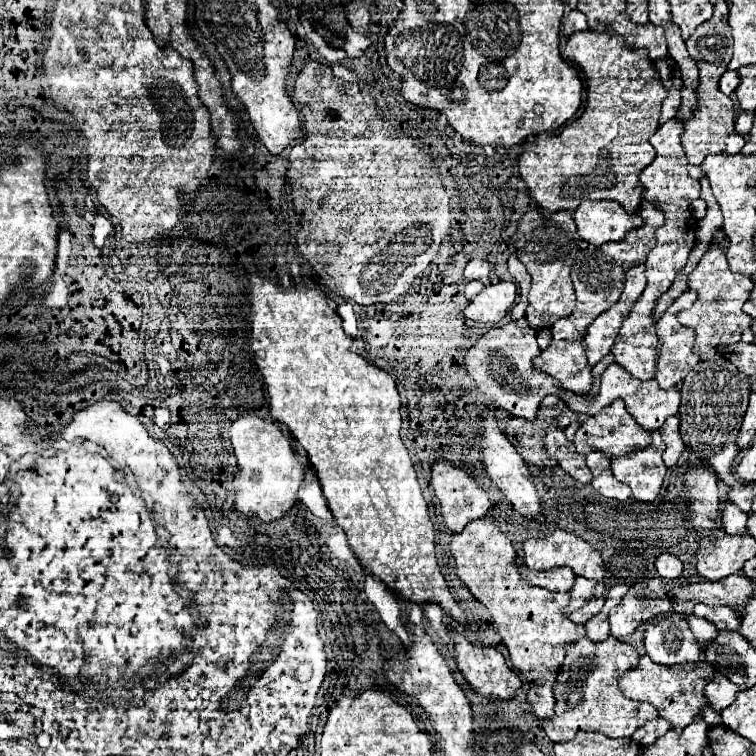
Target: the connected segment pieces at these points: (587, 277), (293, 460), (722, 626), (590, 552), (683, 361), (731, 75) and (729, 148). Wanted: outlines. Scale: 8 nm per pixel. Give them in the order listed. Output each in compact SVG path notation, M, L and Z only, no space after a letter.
M642 202L640 216L644 218L645 225L632 230L624 239L610 242L610 244L602 244L600 248L588 246L586 250L578 252L574 266L572 266L572 282L574 282L574 290L576 290L576 308L570 314L570 318L558 320L552 326L552 336L556 340L568 340L568 342L582 340L586 336L588 326L594 322L594 318L598 318L602 312L606 312L610 306L614 306L618 302L620 292L624 288L624 274L630 268L644 264L642 260L646 260L646 254L656 246L654 233L658 226L662 226L664 214L656 206L650 206L650 202Z
M240 416L236 422L230 426L230 446L234 454L234 508L240 514L256 518L260 524L274 522L282 516L288 514L288 510L298 502L296 492L304 480L306 466L296 458L292 440L282 434L280 426L274 422L266 422L258 416Z
M696 604L694 616L710 620L718 630L728 630L728 632L738 632L740 630L740 618L734 610L728 606L716 608L716 606L706 606L706 604Z
M554 530L550 534L546 534L544 538L526 540L522 544L522 552L524 552L526 566L532 570L550 570L556 566L568 566L574 570L576 576L584 576L584 578L592 578L592 580L604 580L604 576L606 576L602 556L596 554L594 548L590 548L590 544L586 544L582 538L578 538L572 532Z
M686 290L686 292L684 292L680 298L676 298L674 304L662 314L662 318L658 320L658 326L656 326L658 338L660 338L660 358L658 358L656 380L658 380L660 388L664 388L664 390L670 390L670 388L678 386L678 384L686 378L686 374L700 362L700 356L694 354L694 350L692 350L692 348L694 348L694 330L682 326L682 324L676 320L676 316L678 316L680 310L690 308L690 306L694 304L694 296L696 296L694 290Z
M726 70L724 76L720 78L720 90L722 90L724 94L728 94L728 96L738 88L738 84L740 84L740 74L738 74L738 72Z
M730 134L728 138L726 138L726 152L728 154L736 154L736 152L740 152L742 150L742 146L746 144L746 140L748 140L748 134Z

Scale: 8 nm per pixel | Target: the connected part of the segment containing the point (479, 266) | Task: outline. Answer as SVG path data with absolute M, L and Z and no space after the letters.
M470 260L466 270L464 270L464 276L468 280L482 280L482 278L488 278L490 276L490 264L486 260Z

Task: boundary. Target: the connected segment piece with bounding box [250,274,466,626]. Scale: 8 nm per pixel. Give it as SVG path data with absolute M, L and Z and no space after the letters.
M256 274L250 276L250 284L250 344L272 398L272 418L286 424L306 450L328 508L344 530L354 556L366 572L382 580L388 590L398 592L400 598L422 606L440 604L458 624L466 626L466 614L452 598L446 580L442 580L435 552L435 527L430 522L410 454L400 440L400 396L394 378L388 378L384 370L376 370L376 366L350 350L352 338L342 330L334 306L320 290L306 288L304 282L284 290L280 284L262 280Z

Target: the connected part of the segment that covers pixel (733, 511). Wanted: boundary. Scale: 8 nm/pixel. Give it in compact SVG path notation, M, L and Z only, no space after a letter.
M732 502L724 504L722 522L728 534L746 534L746 520L748 520L748 514L742 512L738 506L734 506Z

